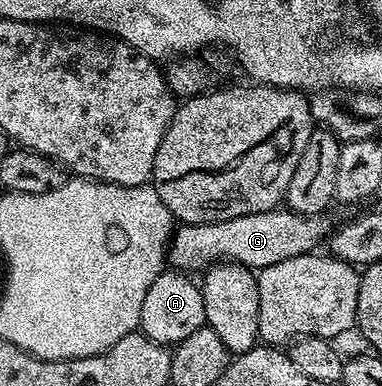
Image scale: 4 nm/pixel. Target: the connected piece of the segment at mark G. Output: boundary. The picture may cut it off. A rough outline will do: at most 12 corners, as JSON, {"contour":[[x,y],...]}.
{"contour":[[276,207],[180,224],[169,261],[206,271],[234,261],[252,271],[316,252],[327,215]]}

